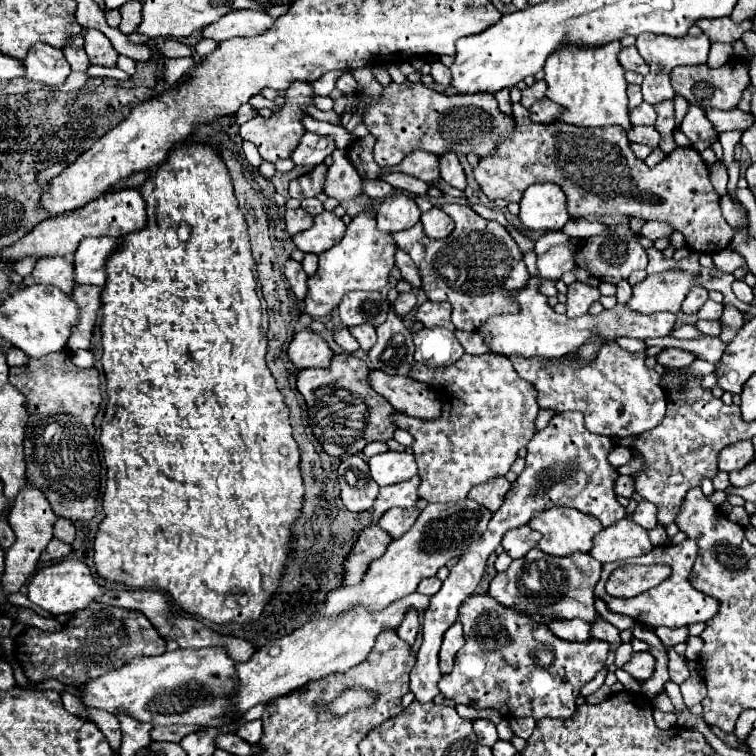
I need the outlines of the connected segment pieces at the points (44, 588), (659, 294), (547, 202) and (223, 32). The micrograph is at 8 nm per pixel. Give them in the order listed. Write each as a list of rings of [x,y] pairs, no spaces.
[[[61,560],[57,564],[41,568],[39,572],[35,572],[35,576],[31,578],[31,582],[27,586],[27,598],[35,606],[43,608],[45,612],[51,612],[53,616],[73,614],[77,610],[83,610],[83,608],[87,608],[91,604],[91,600],[95,600],[103,592],[105,590],[91,576],[89,566],[79,562],[79,560]]]
[[[703,268],[701,276],[693,280],[693,276],[685,272],[661,272],[649,274],[641,284],[633,286],[633,298],[627,302],[629,308],[641,314],[653,312],[679,312],[681,302],[693,286],[703,286],[709,278],[709,270]]]
[[[551,182],[529,186],[519,204],[519,218],[527,230],[561,230],[569,220],[565,194]]]
[[[231,10],[215,24],[209,24],[201,30],[201,38],[211,38],[223,42],[235,36],[257,36],[273,26],[273,18],[259,10]]]

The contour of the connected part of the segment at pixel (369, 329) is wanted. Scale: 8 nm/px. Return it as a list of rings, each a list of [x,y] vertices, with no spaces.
[[[359,324],[359,326],[351,326],[349,328],[349,332],[357,338],[357,342],[359,342],[359,346],[367,352],[373,344],[375,344],[375,338],[377,338],[377,334],[375,334],[375,328],[373,326],[369,326],[369,324]]]

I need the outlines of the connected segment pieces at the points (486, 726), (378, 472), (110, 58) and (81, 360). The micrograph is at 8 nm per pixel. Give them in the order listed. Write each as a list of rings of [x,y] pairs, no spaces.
[[[475,720],[473,722],[473,730],[477,734],[479,744],[483,744],[483,746],[489,746],[491,748],[499,740],[497,730],[495,730],[495,724],[489,722],[489,720]]]
[[[383,452],[373,458],[369,458],[371,476],[379,486],[397,484],[403,480],[409,480],[417,474],[415,456],[411,452]]]
[[[99,30],[85,32],[85,50],[89,54],[91,64],[99,64],[99,66],[115,66],[117,64],[119,54],[115,52],[109,38]]]
[[[77,350],[71,354],[73,364],[81,366],[81,368],[91,368],[93,366],[93,354],[89,350]]]

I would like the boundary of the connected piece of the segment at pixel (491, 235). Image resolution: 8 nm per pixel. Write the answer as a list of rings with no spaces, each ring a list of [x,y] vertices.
[[[443,204],[443,212],[447,212],[455,220],[455,230],[451,232],[451,236],[447,236],[443,240],[429,240],[419,222],[409,230],[393,232],[393,240],[397,242],[397,246],[401,250],[405,250],[417,264],[421,278],[423,278],[421,288],[427,294],[427,298],[431,302],[443,302],[443,300],[449,302],[453,306],[451,320],[453,320],[455,328],[465,330],[465,332],[473,332],[473,330],[481,328],[491,316],[517,314],[521,310],[521,306],[513,300],[513,294],[523,290],[531,276],[523,262],[523,254],[521,254],[519,246],[515,244],[515,240],[511,238],[511,234],[499,222],[481,218],[467,204]]]

